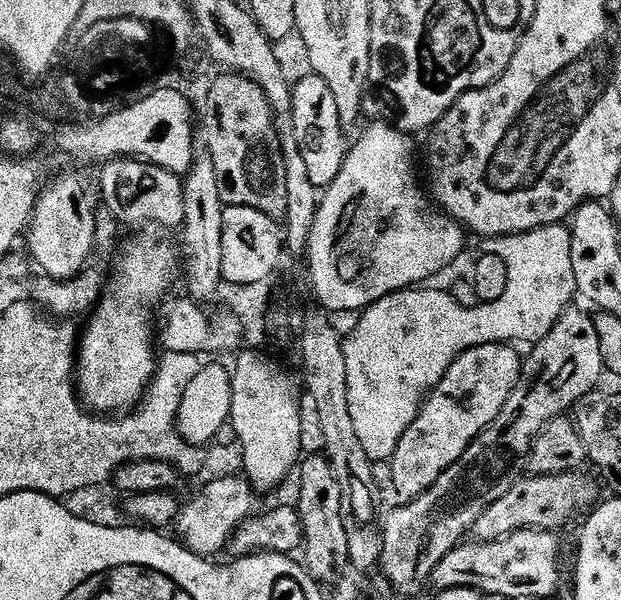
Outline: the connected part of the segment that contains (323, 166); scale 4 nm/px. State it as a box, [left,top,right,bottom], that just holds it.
[291,73,349,189]

